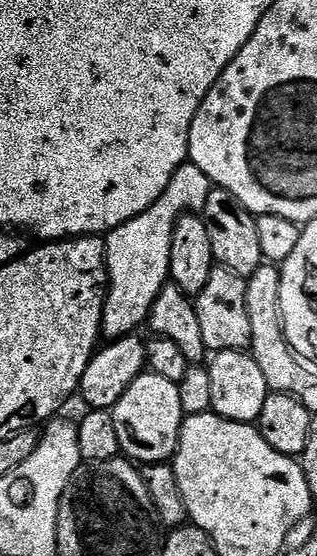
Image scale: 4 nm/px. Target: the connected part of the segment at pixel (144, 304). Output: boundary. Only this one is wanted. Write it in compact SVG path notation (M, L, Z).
M185 162L170 178L170 186L160 197L130 222L113 228L106 236L108 253L108 286L104 298L102 332L109 341L131 336L139 324L147 321L158 294L169 283L170 246L176 222L185 214L199 213L206 206L206 198L214 185L198 166Z

